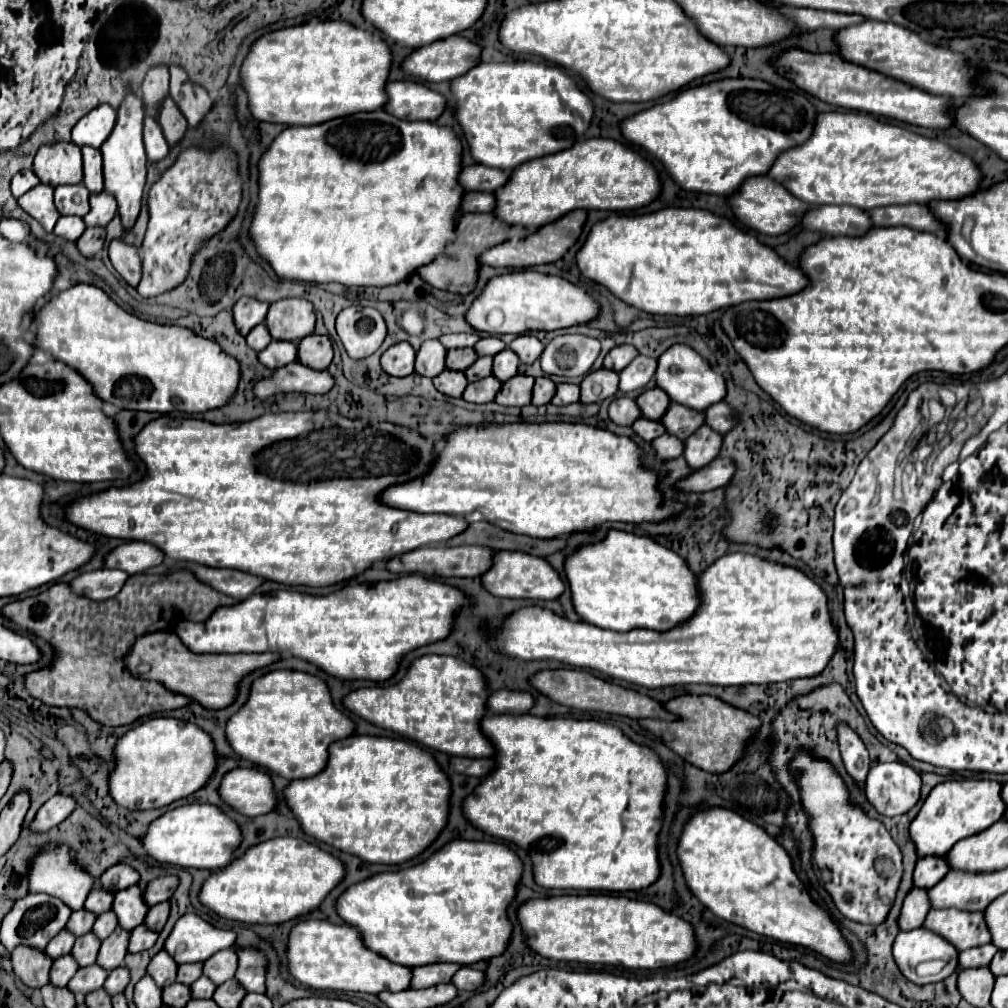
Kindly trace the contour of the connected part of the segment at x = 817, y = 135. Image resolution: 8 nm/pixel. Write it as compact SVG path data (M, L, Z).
M828 111L818 113L812 135L802 145L790 147L776 157L766 177L778 181L794 197L808 205L852 205L868 211L882 205L924 205L934 197L966 197L966 193L974 193L974 189L978 189L980 171L970 157L940 141L926 139L898 125L880 123L878 119L864 113Z

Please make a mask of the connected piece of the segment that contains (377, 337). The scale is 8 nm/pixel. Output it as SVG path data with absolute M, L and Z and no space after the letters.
M348 307L336 319L338 337L352 359L372 355L386 337L386 323L372 307Z

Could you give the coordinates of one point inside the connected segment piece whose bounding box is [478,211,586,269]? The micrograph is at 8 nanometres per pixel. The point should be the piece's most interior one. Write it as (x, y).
(547, 243)

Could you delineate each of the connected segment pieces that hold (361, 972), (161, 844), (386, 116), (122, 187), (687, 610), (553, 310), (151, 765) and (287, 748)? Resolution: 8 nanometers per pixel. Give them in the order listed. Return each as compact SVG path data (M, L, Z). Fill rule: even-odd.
M320 919L296 923L286 941L286 959L288 973L310 989L362 991L376 995L382 991L404 991L410 987L410 969L368 951L360 941L360 933L350 925L334 925Z
M192 803L166 811L162 817L148 823L146 833L140 837L140 843L146 855L154 861L214 871L222 869L222 865L230 861L232 851L240 843L240 829L230 817L220 813L214 805Z
M382 109L368 113L354 113L308 127L286 127L258 159L258 205L254 209L248 235L254 241L258 255L264 261L268 261L274 273L282 279L306 281L306 283L342 283L346 287L352 285L384 287L398 283L404 277L412 275L414 269L418 269L418 265L434 261L434 257L438 257L438 253L442 253L442 249L446 247L446 241L454 237L454 233L450 233L450 221L458 217L458 201L462 199L464 193L464 189L458 185L460 153L462 145L458 137L452 133L452 129L438 127L432 121L404 121Z
M128 93L124 103L118 109L116 127L102 145L102 157L104 157L104 191L114 195L118 203L118 213L122 219L122 227L128 231L134 227L140 207L142 207L142 195L146 187L146 153L142 143L142 121L144 121L144 105L140 101L138 93Z
M608 529L602 541L584 543L576 547L570 555L566 555L564 571L570 583L574 611L582 619L602 629L614 629L614 631L626 631L634 627L668 629L670 625L678 625L682 617L690 617L690 613L694 613L694 573L690 573L682 557L654 543L648 537L638 537L626 531Z
M512 271L492 277L480 295L470 303L466 311L466 321L476 331L486 331L494 335L514 333L522 335L526 331L554 331L570 325L584 325L598 315L598 303L594 303L588 293L556 275L542 275L538 271Z
M154 717L132 727L112 747L114 767L108 777L108 793L116 805L134 809L158 809L198 791L216 767L216 753L208 733L200 727L172 719Z
M276 669L252 681L248 701L228 719L224 733L242 759L286 779L306 779L324 769L328 745L352 735L352 729L354 723L334 707L320 677Z

